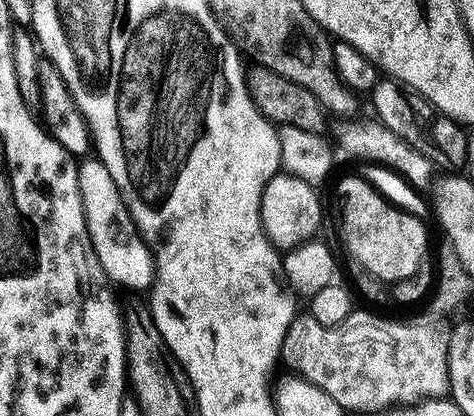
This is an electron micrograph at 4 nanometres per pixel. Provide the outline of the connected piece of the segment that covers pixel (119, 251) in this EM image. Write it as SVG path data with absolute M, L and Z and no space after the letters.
M86 157L78 163L78 184L88 233L101 274L106 274L122 287L131 287L134 291L142 291L146 287L147 290L154 281L154 256L138 232L116 181L112 181L112 173L108 173L101 159Z

